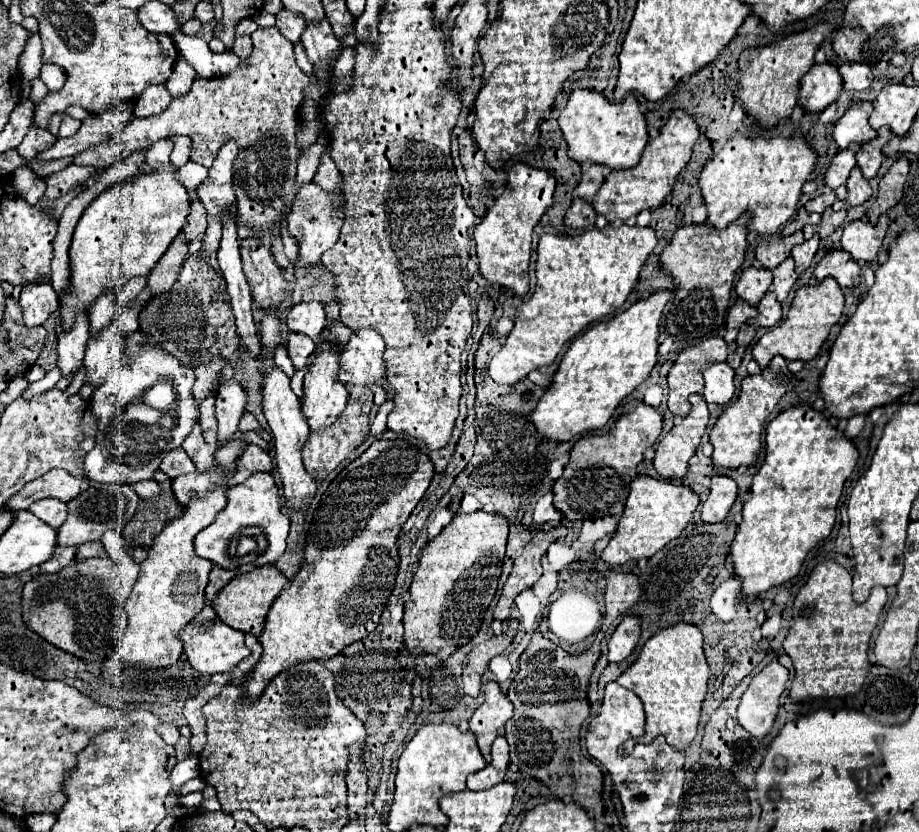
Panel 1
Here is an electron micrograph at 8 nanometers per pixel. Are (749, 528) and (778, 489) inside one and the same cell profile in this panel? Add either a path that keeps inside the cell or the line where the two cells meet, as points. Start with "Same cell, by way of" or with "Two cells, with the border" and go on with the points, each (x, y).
Same cell, by way of (762, 507)

